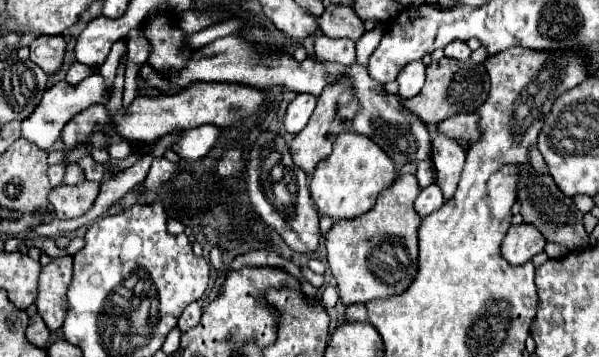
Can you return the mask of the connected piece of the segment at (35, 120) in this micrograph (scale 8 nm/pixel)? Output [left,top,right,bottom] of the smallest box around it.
[22,74,114,150]

